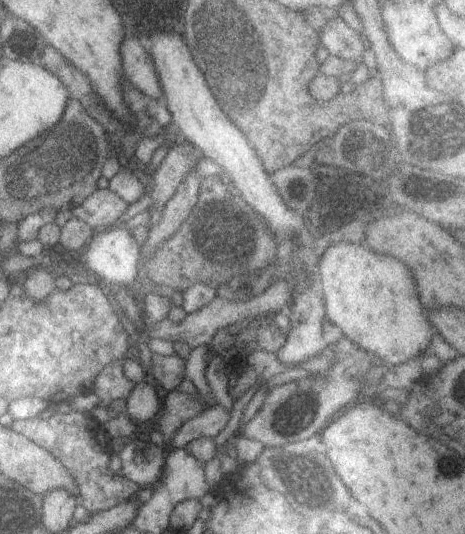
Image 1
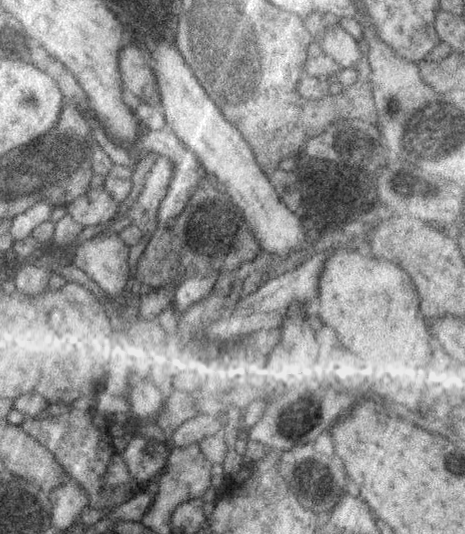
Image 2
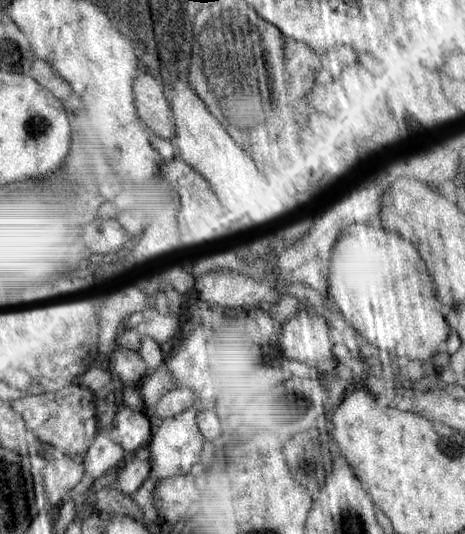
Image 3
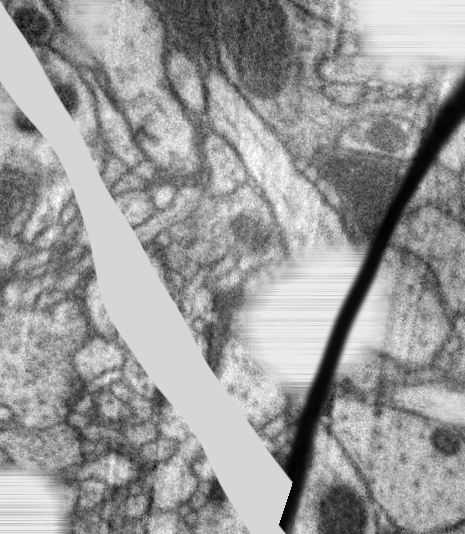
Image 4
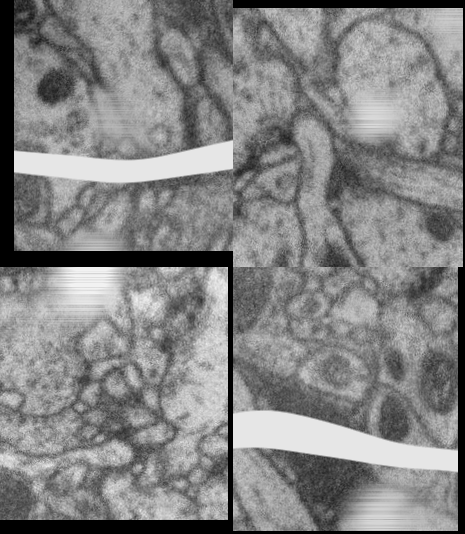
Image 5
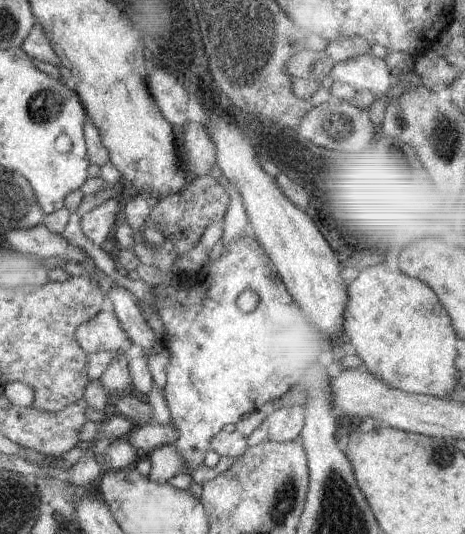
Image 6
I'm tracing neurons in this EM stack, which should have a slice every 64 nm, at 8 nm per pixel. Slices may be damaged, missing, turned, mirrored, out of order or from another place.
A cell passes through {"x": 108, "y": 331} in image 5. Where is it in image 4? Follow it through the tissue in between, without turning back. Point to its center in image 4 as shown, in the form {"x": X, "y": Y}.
{"x": 100, "y": 355}

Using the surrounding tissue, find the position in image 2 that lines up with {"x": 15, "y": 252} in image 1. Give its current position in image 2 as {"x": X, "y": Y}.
{"x": 7, "y": 252}

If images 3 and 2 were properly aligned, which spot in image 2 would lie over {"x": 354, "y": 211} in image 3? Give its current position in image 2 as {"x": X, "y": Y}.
{"x": 351, "y": 246}

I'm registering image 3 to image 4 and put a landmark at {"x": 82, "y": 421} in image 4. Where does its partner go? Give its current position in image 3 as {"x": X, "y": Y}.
{"x": 95, "y": 379}

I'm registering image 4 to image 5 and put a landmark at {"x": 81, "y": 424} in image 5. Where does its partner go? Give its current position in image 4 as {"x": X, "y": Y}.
{"x": 75, "y": 438}

